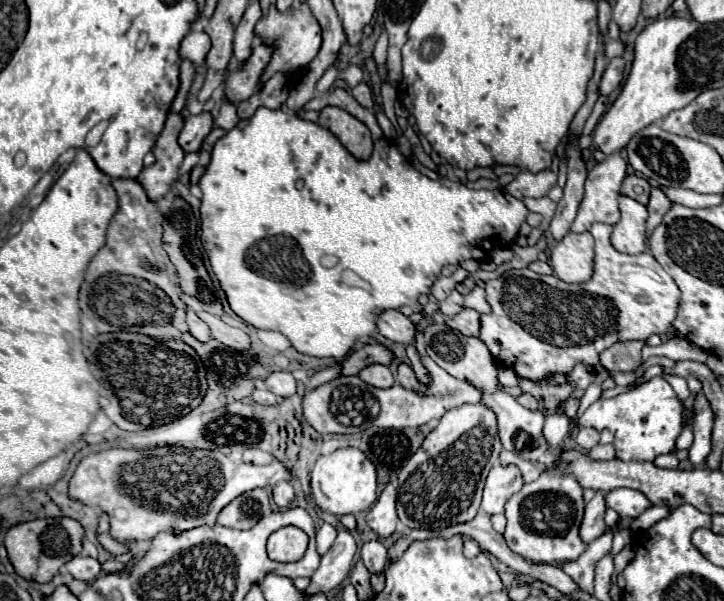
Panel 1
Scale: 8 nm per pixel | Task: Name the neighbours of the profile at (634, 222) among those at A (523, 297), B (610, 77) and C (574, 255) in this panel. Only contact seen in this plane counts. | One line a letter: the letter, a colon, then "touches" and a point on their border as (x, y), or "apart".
A: touches (618, 250)
B: apart
C: apart

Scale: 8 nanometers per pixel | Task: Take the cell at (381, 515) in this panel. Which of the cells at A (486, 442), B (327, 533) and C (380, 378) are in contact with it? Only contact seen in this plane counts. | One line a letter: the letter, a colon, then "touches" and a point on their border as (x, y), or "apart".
A: touches (395, 505)
B: apart
C: apart

